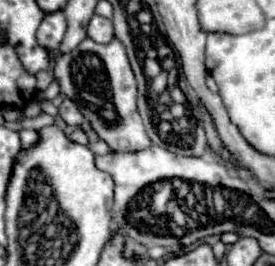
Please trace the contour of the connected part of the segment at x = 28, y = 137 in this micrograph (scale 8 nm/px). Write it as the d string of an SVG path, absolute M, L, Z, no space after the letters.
M19 129L19 139L21 139L21 147L29 149L39 141L39 131L35 131L35 129Z

